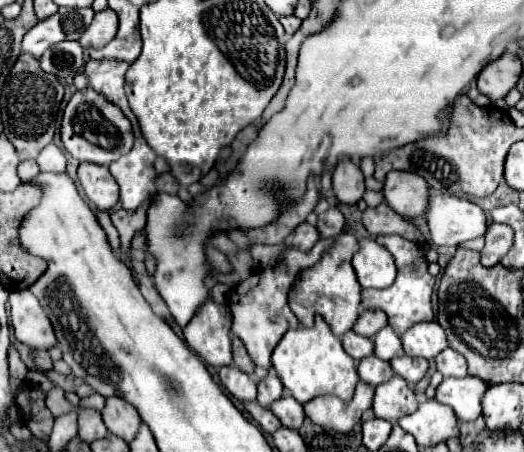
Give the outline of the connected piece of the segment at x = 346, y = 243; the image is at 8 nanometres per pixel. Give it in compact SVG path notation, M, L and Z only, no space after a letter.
M343 233L329 249L325 249L321 259L313 267L303 269L297 275L289 291L289 307L297 315L301 325L305 327L313 325L313 315L319 313L337 337L341 337L353 327L353 323L359 317L359 295L361 295L361 285L357 283L355 271L351 267L351 257L355 251L357 251L357 239L351 233Z

